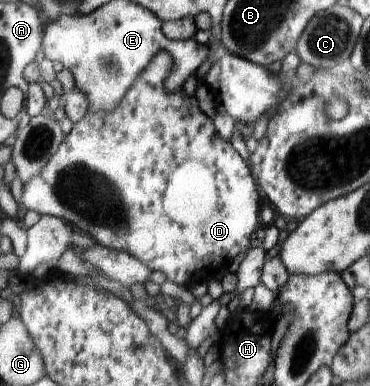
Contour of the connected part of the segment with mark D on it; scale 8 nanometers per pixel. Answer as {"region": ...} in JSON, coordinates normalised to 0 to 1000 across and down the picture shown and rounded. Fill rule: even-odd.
{"region":[[[441,135],[408,161],[408,168],[384,192],[341,256],[316,285],[297,295],[262,298],[241,290],[238,301],[208,324],[184,329],[181,352],[159,391],[130,422],[119,446],[62,484],[62,508],[51,523],[57,547],[95,544],[111,554],[132,554],[162,562],[184,575],[208,598],[246,609],[278,637],[322,650],[346,650],[354,661],[395,681],[408,702],[441,702],[457,718],[457,728],[473,731],[503,746],[532,733],[565,733],[570,725],[597,718],[608,697],[624,697],[632,666],[673,650],[689,627],[678,619],[678,604],[700,588],[700,500],[695,479],[673,448],[668,422],[646,407],[646,396],[619,376],[614,365],[581,339],[581,308],[562,303],[543,282],[538,256],[530,249],[505,251],[489,238],[451,236],[451,199],[473,184],[473,150],[457,135]]]}

